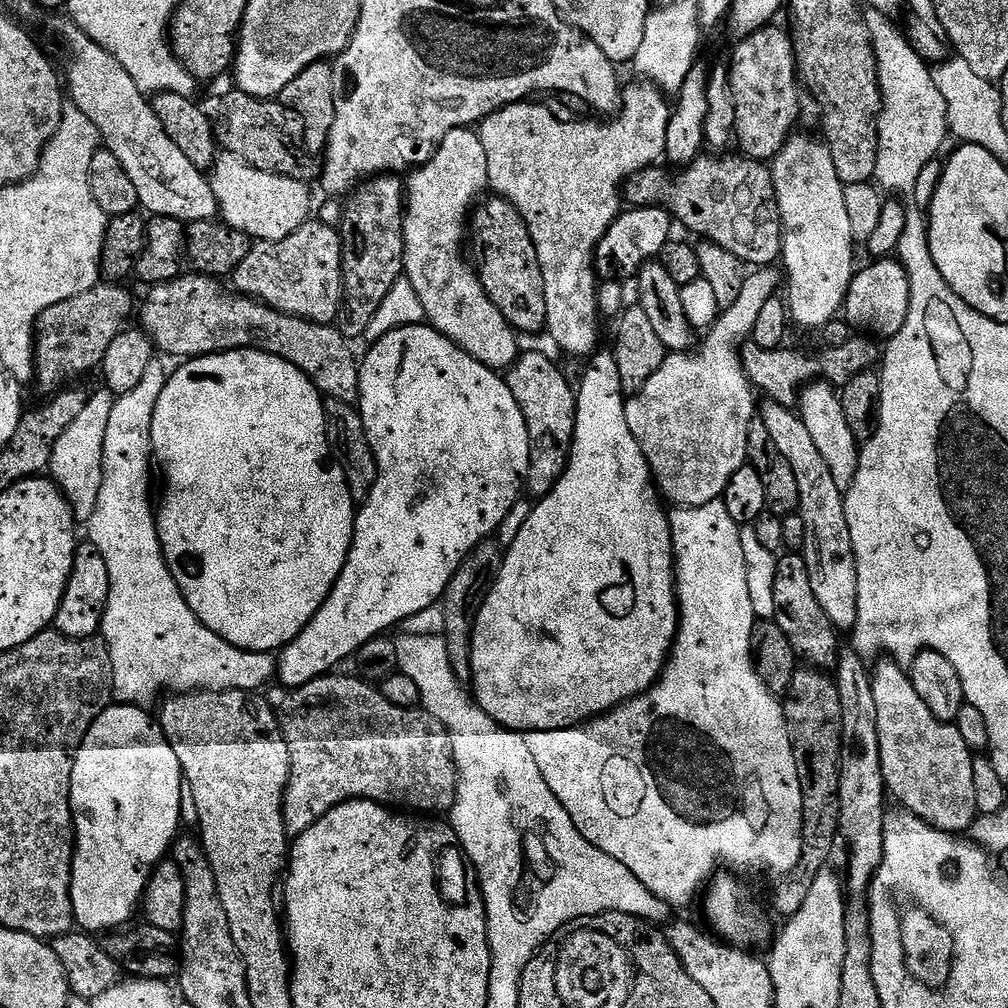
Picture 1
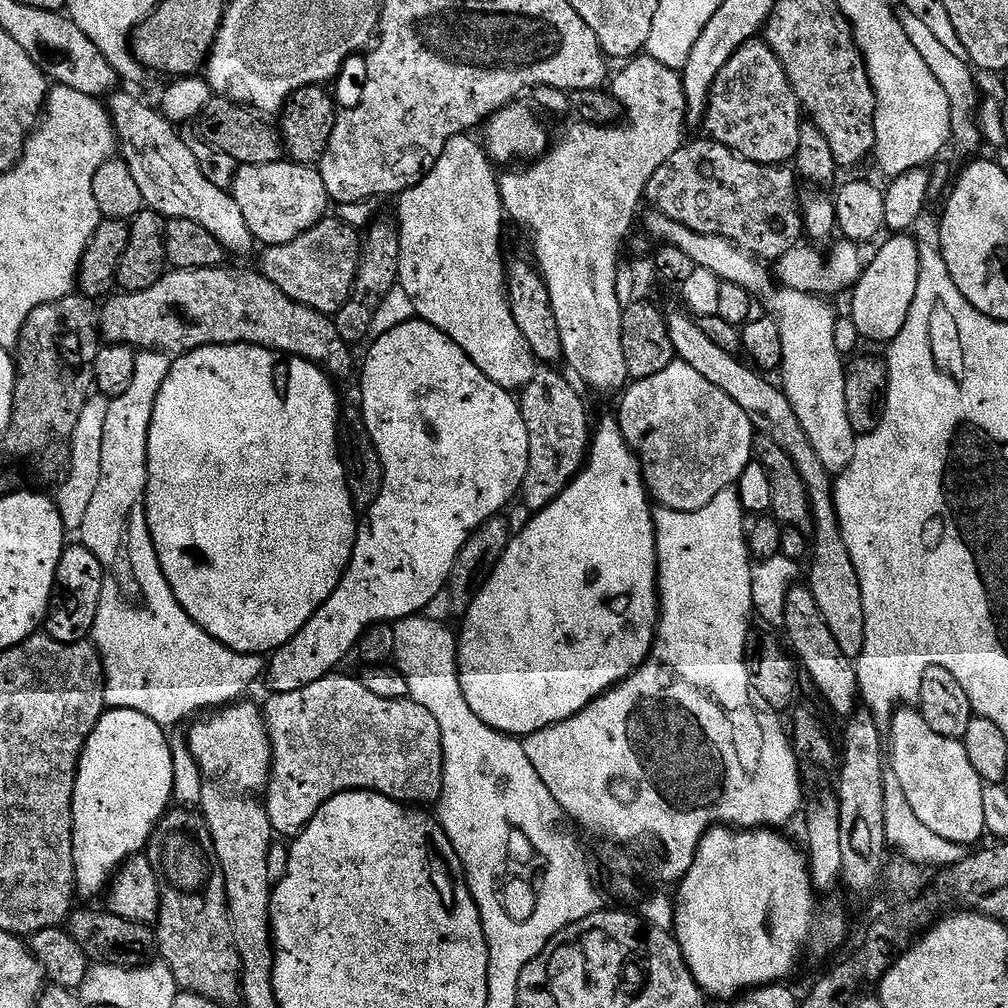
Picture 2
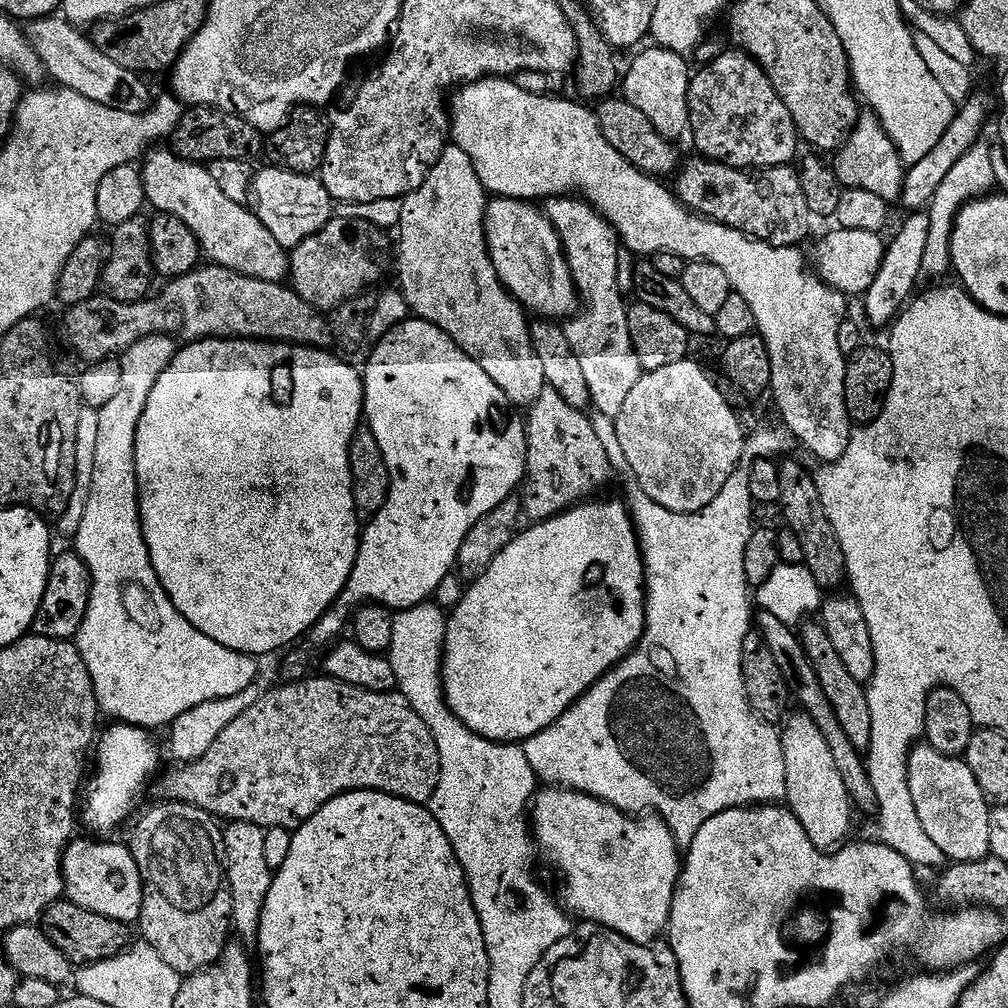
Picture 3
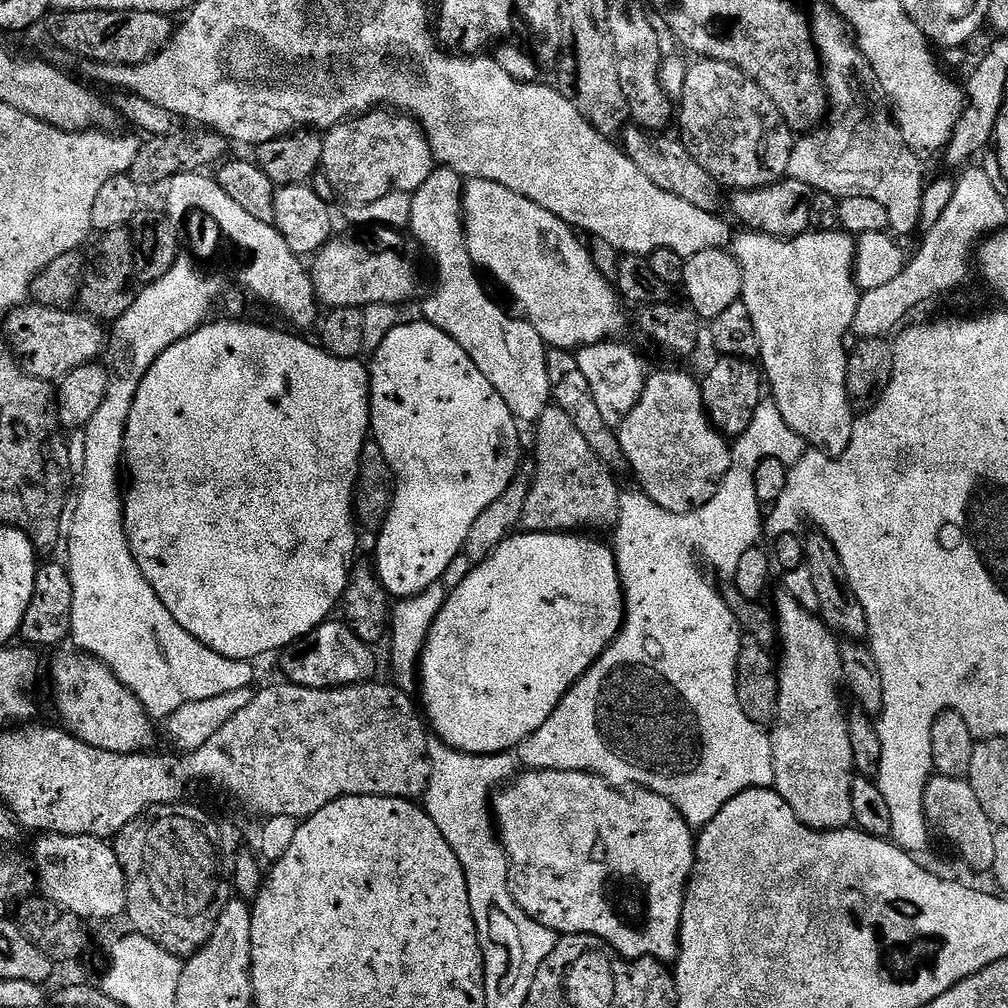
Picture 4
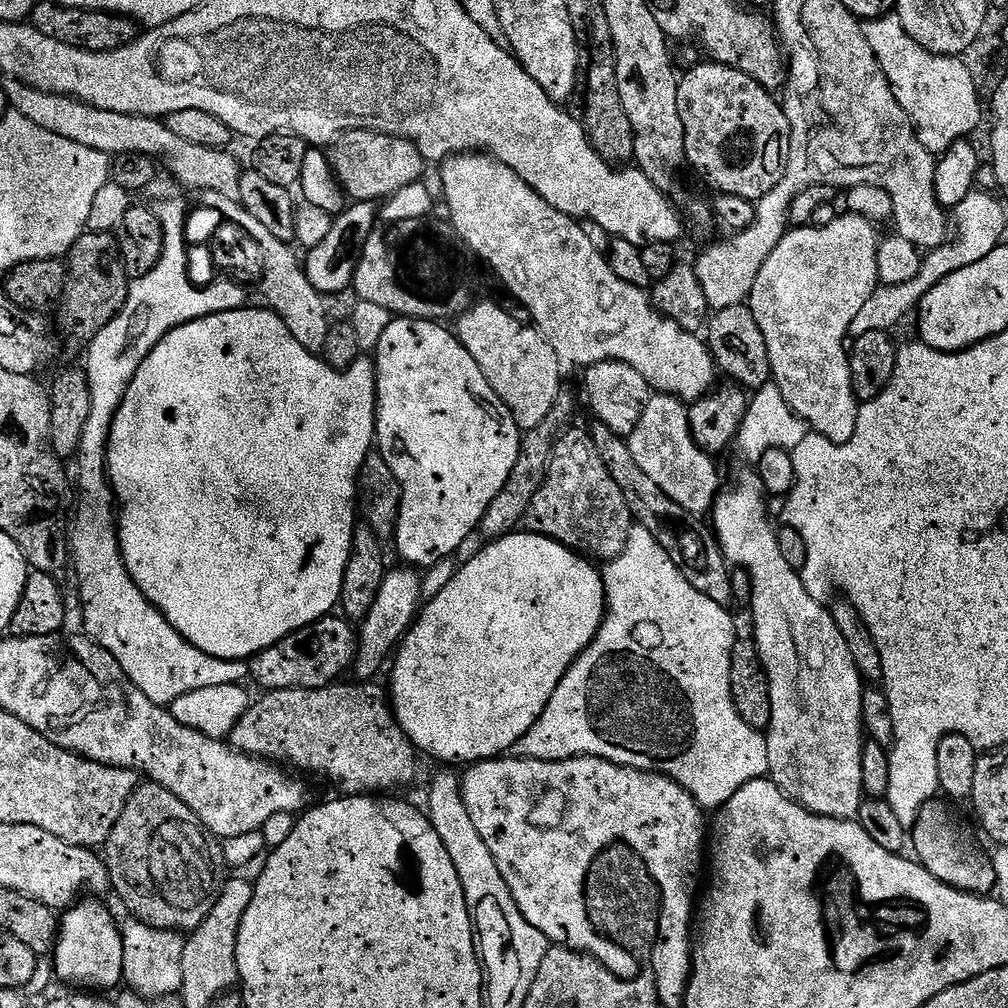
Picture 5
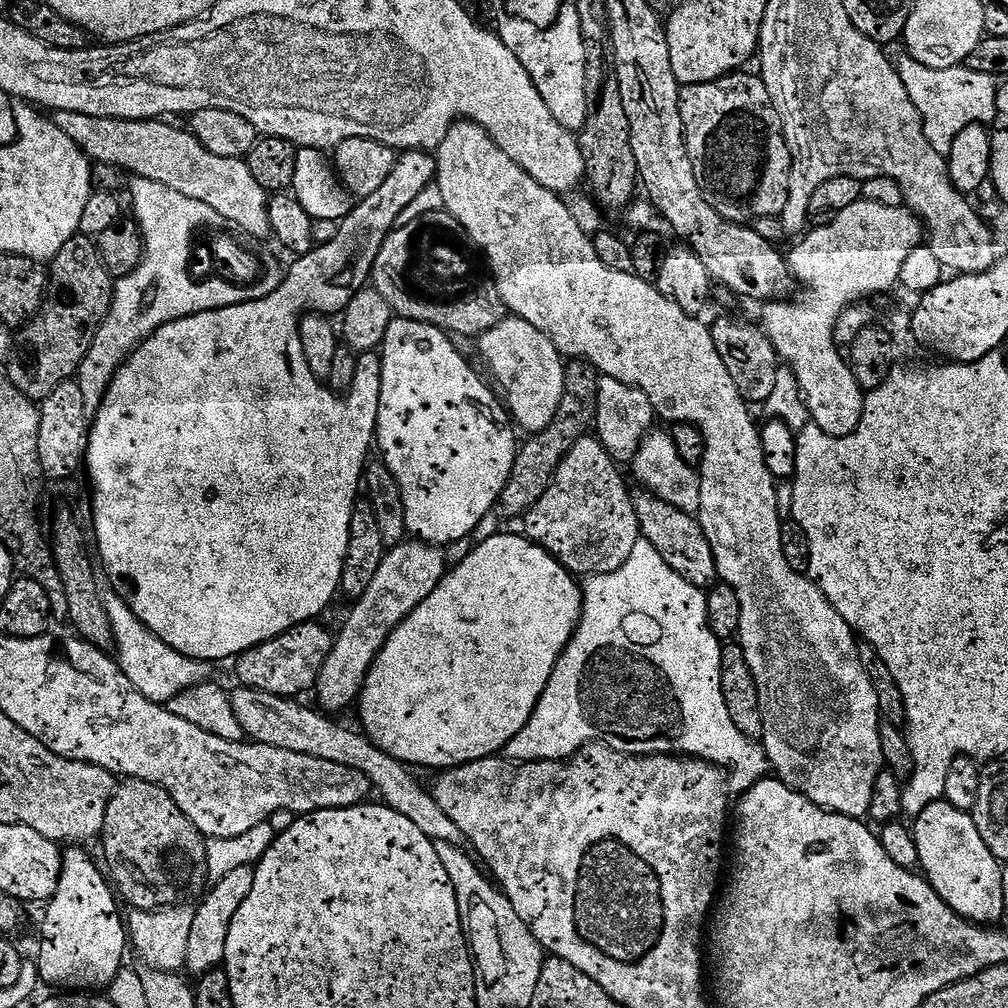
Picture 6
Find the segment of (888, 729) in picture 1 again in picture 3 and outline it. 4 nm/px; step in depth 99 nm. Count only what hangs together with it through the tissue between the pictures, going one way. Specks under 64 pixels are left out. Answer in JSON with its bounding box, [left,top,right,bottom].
[908,744,992,863]

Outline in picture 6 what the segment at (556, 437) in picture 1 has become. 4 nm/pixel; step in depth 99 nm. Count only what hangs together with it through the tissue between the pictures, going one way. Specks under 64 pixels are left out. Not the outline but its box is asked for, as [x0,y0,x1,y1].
[522,435,642,578]

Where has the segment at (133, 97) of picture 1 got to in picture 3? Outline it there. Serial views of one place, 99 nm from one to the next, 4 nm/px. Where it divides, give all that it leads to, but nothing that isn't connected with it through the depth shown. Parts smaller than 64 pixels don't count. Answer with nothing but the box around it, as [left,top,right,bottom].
[142,150,289,284]

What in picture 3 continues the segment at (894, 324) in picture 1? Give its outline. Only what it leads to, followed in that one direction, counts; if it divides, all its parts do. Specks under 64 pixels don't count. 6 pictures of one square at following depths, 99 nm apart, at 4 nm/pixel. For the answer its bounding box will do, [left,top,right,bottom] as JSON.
[864,210,930,328]

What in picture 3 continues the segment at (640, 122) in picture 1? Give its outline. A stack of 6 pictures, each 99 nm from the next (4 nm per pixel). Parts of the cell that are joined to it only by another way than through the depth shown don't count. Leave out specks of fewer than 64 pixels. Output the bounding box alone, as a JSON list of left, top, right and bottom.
[546,46,692,418]

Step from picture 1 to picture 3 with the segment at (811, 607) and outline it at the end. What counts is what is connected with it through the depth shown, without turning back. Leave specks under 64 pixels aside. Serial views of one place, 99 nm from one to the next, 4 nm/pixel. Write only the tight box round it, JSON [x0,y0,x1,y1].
[798,622,872,753]

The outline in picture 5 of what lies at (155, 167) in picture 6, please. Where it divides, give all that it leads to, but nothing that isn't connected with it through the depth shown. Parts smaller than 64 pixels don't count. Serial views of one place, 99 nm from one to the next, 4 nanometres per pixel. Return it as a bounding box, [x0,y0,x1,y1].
[2,78,242,196]

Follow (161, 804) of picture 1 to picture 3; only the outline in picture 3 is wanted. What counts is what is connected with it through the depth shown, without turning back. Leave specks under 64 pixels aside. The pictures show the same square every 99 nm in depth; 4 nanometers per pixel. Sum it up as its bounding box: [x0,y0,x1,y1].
[82,724,160,834]

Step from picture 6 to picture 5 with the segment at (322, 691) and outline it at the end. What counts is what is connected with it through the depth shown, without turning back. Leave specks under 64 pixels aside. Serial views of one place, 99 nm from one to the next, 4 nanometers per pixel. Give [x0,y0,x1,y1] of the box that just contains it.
[353,566,422,682]

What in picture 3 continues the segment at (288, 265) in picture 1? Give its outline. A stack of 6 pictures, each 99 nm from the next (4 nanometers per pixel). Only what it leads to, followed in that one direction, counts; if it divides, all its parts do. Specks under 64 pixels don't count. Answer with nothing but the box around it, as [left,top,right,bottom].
[290,215,384,314]

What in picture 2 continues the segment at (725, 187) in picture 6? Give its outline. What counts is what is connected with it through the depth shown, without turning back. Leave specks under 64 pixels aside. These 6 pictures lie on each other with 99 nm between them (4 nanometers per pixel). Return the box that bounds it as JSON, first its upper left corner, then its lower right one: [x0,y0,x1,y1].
[703,39,802,166]

